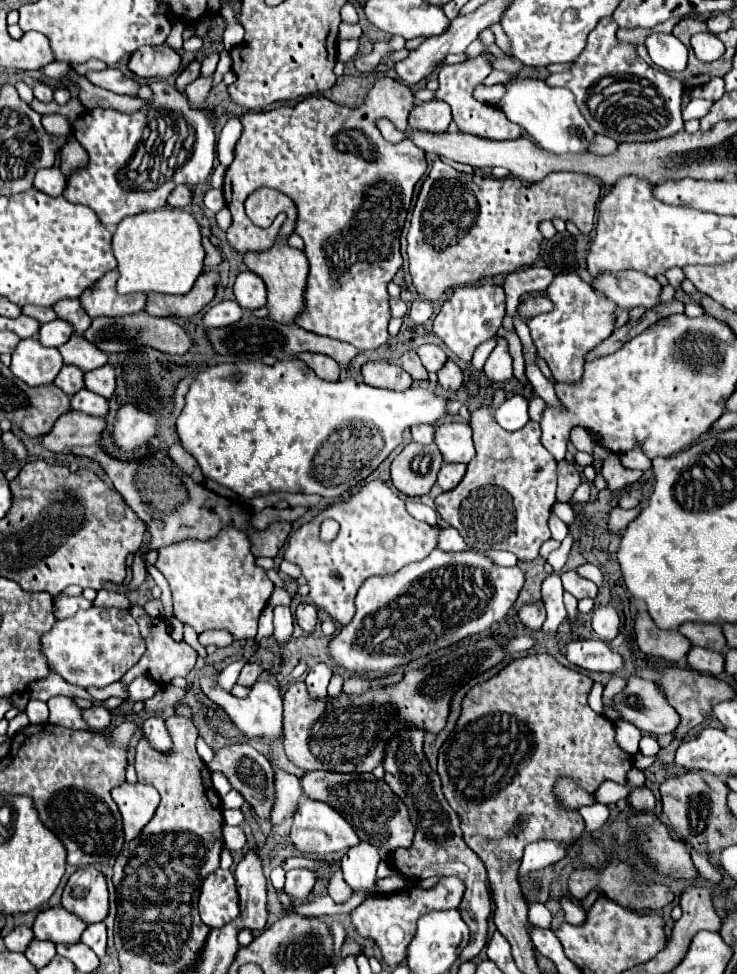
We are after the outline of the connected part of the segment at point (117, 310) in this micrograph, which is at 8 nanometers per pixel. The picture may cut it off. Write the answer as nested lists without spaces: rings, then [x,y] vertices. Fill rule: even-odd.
[[[111,271],[105,273],[93,287],[85,289],[79,297],[83,309],[91,319],[95,317],[125,317],[135,315],[145,309],[145,295],[133,293],[133,295],[119,295],[115,291],[119,273]]]

